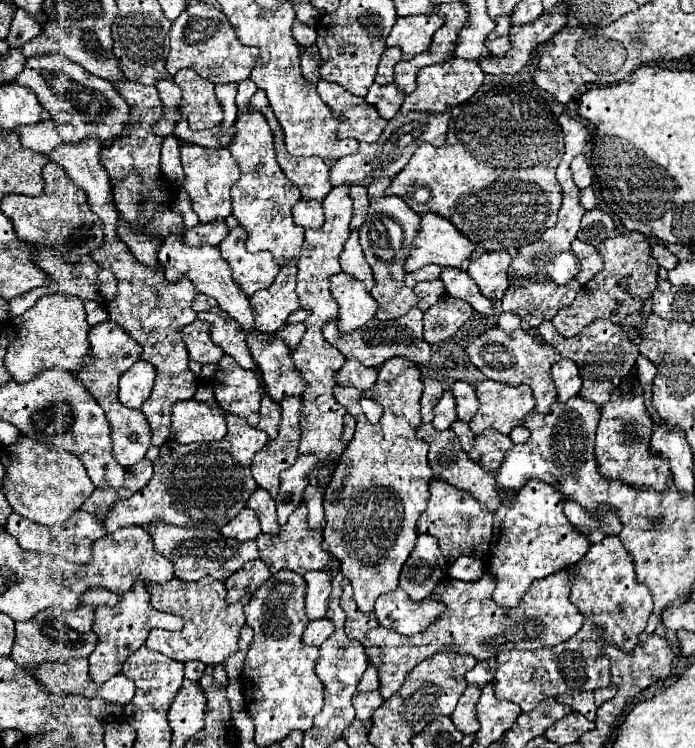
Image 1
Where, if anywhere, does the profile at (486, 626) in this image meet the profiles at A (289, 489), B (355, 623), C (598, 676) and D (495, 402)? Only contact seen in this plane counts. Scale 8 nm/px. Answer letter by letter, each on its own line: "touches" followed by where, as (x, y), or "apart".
A: apart
B: touches (369, 631)
C: touches (564, 640)
D: apart

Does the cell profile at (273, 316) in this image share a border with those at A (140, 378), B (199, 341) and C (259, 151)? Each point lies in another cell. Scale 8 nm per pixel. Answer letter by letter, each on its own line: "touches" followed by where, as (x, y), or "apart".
A: apart
B: apart
C: touches (289, 264)

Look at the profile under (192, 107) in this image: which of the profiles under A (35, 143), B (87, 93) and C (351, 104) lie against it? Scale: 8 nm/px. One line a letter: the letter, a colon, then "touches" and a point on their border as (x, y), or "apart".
A: apart
B: apart
C: apart

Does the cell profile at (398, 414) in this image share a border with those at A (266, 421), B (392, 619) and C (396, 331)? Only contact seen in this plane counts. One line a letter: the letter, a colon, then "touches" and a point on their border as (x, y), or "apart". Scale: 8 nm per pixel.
A: apart
B: touches (382, 594)
C: touches (403, 358)

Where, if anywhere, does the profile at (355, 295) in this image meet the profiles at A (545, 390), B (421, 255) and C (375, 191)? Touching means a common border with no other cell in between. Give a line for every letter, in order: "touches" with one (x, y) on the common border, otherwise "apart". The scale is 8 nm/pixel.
A: apart
B: apart
C: touches (376, 301)

